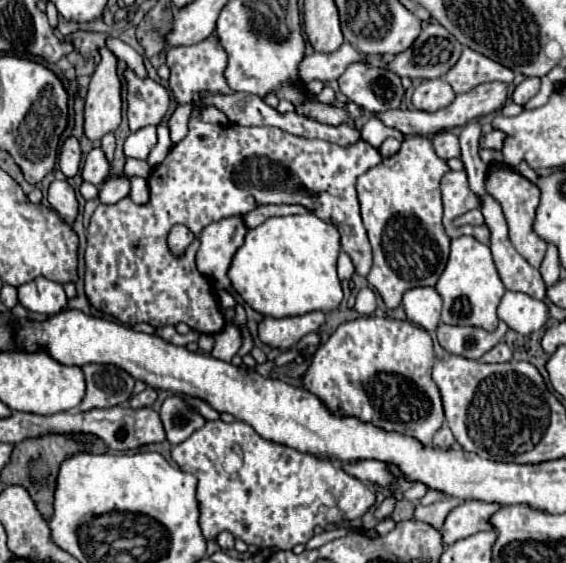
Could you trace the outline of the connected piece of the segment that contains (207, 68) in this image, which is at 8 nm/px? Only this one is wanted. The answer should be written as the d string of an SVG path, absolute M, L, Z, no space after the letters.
M211 34L207 40L195 44L195 46L177 46L175 50L167 50L167 66L171 70L169 76L169 86L177 98L179 104L183 102L191 102L195 100L201 90L209 90L209 92L233 92L225 78L223 78L223 70L227 66L227 54L217 46L215 42L215 34Z

